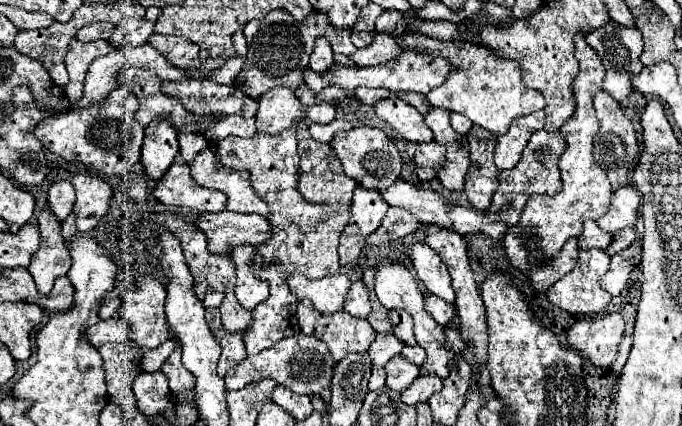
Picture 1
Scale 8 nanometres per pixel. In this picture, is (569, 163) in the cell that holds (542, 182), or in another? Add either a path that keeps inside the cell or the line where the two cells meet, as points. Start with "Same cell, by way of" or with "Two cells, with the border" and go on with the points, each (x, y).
Two cells, with the border (507, 228), (518, 225), (520, 216), (528, 200), (533, 195), (550, 197), (562, 189), (559, 161), (566, 149), (566, 141), (559, 133)

